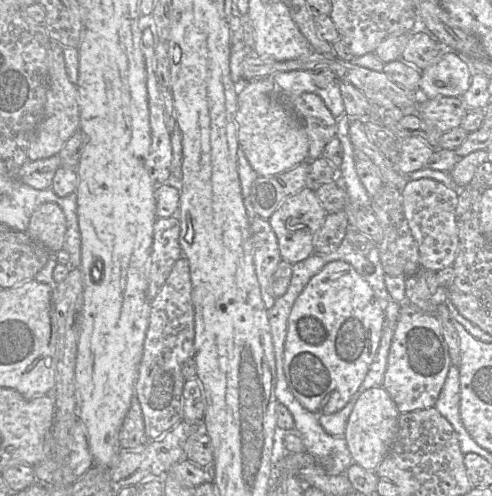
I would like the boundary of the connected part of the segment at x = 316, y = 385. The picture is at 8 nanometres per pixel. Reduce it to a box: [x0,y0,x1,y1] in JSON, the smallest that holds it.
[284,260,384,417]

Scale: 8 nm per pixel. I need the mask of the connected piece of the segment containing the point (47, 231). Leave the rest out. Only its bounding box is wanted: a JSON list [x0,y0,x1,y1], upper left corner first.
[26,202,66,252]

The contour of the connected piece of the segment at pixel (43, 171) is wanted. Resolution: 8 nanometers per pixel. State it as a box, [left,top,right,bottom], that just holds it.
[16,154,60,190]

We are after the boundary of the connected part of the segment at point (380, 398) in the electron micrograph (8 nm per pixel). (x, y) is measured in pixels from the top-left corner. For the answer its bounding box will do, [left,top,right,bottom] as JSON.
[344,387,399,471]

